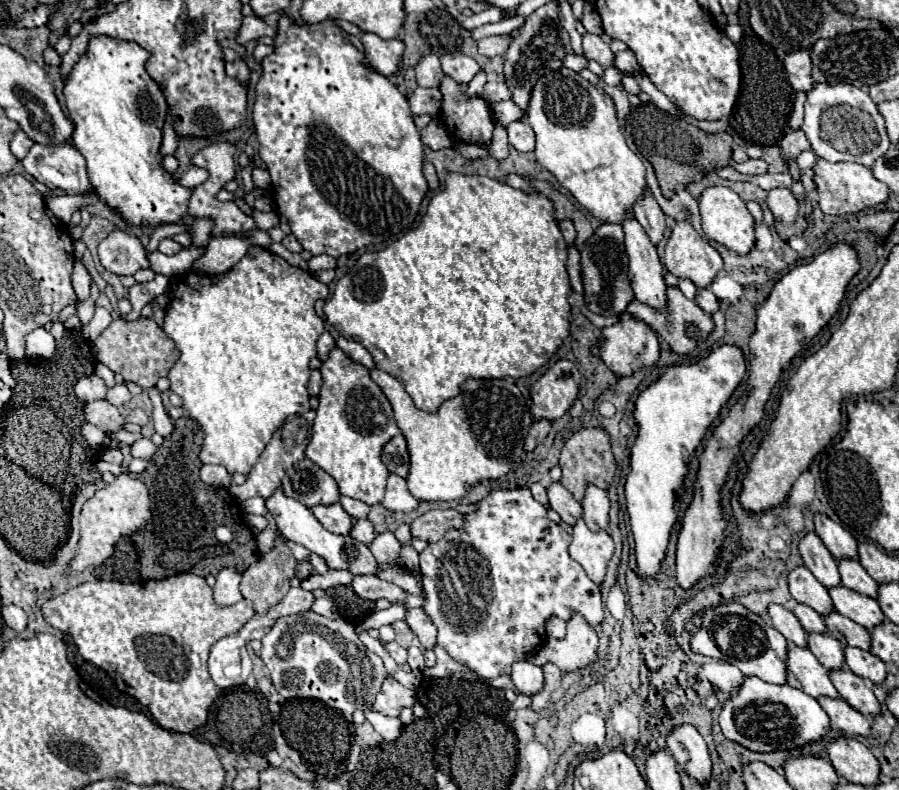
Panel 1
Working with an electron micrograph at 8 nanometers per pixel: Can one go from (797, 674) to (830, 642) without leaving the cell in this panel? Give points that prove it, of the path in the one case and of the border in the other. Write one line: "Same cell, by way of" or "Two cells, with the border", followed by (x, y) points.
Two cells, with the border (807, 647), (816, 656), (818, 662), (829, 671)

